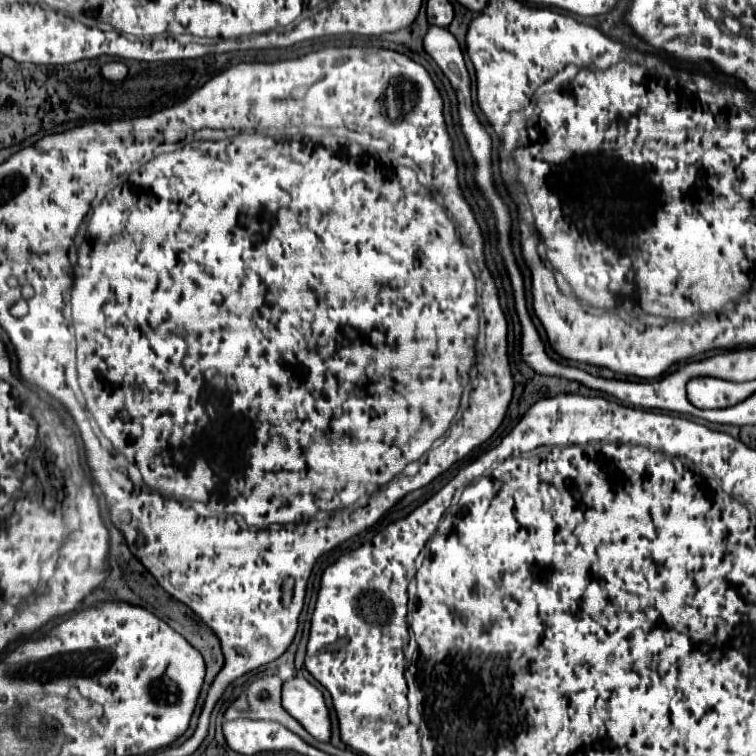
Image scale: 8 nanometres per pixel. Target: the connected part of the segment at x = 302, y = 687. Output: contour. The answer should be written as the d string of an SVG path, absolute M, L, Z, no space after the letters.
M294 676L292 680L284 682L282 706L316 740L320 742L330 740L330 716L324 704L324 696L304 676Z

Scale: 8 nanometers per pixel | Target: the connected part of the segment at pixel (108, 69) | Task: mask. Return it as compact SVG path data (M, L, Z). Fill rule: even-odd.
M108 62L108 64L104 64L104 68L100 70L100 74L102 74L104 80L118 82L118 80L124 80L126 78L128 68L122 62Z

